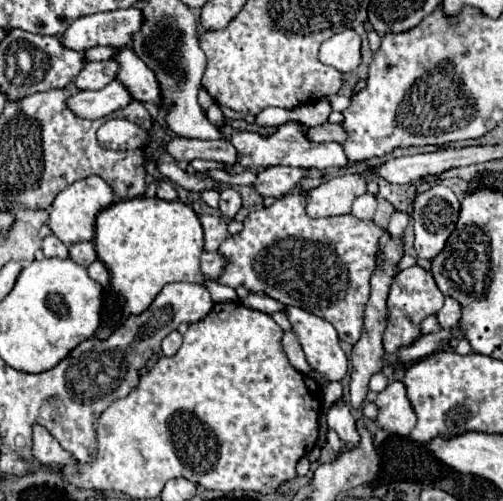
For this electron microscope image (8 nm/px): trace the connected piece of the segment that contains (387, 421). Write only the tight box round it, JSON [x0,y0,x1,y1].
[374,381,416,437]

